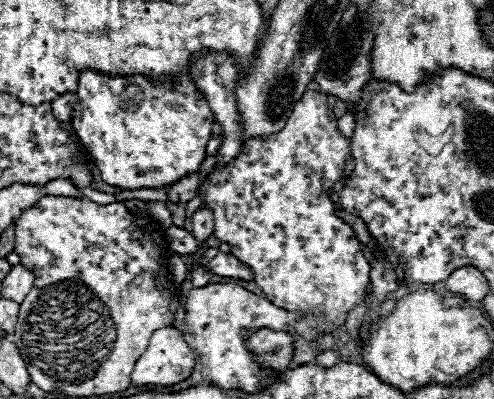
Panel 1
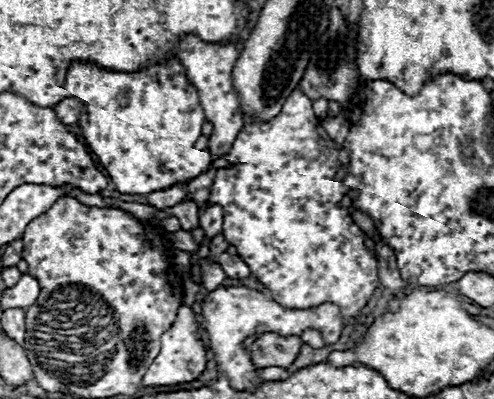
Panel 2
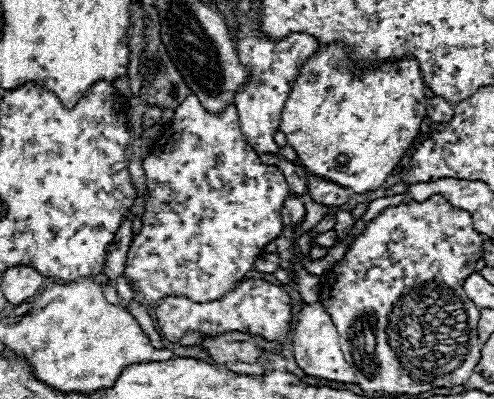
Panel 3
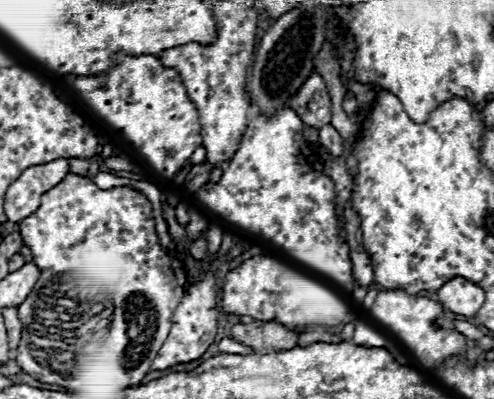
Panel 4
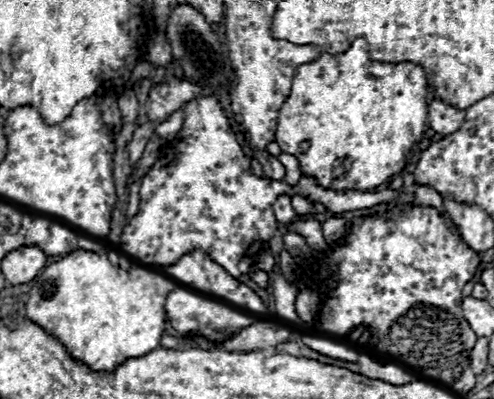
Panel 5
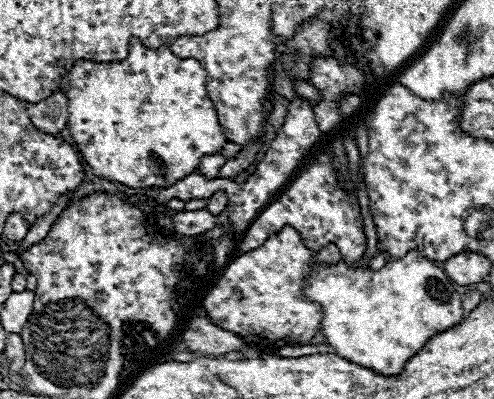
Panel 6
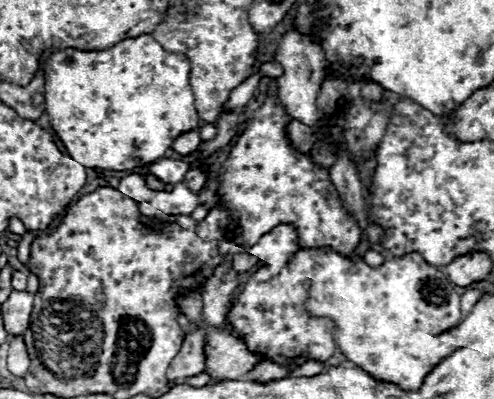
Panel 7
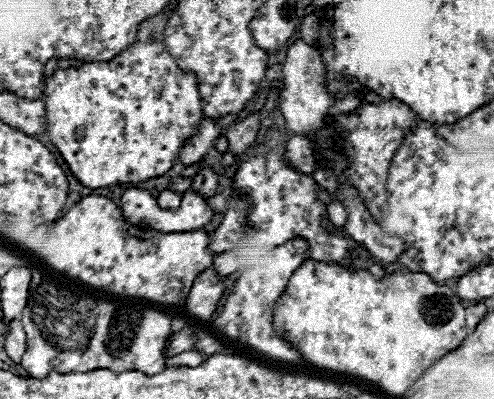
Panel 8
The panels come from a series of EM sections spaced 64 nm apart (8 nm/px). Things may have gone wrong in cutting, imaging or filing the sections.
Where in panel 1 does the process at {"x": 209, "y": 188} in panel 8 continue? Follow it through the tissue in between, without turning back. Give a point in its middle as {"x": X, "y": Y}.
{"x": 203, "y": 223}

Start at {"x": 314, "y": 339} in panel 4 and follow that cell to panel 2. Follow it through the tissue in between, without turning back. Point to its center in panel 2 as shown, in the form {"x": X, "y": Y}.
{"x": 433, "y": 344}

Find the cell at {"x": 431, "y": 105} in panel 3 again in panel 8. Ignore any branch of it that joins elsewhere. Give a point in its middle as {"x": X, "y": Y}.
{"x": 28, "y": 115}

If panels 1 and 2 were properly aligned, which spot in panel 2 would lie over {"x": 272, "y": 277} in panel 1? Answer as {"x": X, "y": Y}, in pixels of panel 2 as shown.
{"x": 281, "y": 281}

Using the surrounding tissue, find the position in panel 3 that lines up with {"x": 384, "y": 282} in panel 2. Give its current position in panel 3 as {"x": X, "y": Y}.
{"x": 118, "y": 278}

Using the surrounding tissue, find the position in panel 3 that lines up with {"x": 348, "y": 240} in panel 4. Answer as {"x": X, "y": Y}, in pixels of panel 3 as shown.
{"x": 130, "y": 223}

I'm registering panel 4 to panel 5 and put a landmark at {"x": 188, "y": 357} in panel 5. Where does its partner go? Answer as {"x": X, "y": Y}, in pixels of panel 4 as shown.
{"x": 324, "y": 353}

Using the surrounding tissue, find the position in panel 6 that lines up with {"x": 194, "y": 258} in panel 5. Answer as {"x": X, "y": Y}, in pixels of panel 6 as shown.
{"x": 288, "y": 241}

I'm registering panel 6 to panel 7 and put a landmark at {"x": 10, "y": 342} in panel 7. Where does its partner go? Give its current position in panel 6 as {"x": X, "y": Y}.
{"x": 8, "y": 343}

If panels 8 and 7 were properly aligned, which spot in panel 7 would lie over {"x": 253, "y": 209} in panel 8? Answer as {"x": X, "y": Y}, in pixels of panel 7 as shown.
{"x": 246, "y": 195}

